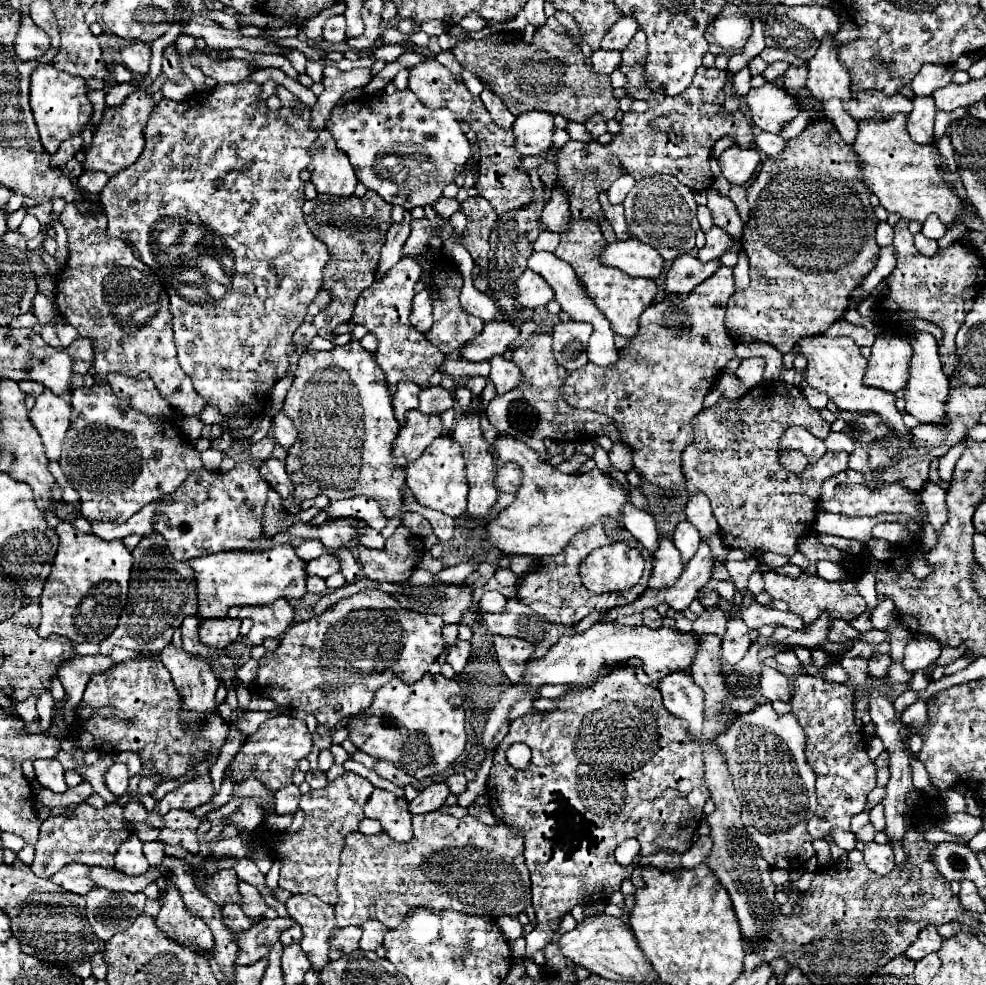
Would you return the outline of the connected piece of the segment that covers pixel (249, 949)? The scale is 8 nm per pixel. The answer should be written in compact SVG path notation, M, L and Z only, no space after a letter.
M264 919L260 923L256 923L250 931L242 933L238 937L238 947L240 947L240 953L238 953L238 959L236 959L236 965L252 965L260 959L264 959L272 945L280 939L282 931L290 929L296 921L294 919Z

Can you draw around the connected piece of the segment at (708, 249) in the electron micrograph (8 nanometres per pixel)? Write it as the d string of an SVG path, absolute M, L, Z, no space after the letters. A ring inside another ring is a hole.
M712 227L706 233L706 245L698 251L698 259L704 261L704 263L718 261L724 255L724 251L732 249L732 245L736 245L736 241L728 233L724 233L718 227Z

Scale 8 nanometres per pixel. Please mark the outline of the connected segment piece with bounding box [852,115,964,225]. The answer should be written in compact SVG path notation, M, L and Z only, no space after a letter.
M880 115L872 119L858 121L858 133L852 149L862 167L860 181L880 199L880 205L888 213L898 213L902 219L926 221L928 215L936 213L944 225L950 225L964 211L964 203L940 177L936 163L940 159L938 149L932 145L918 145L906 131L906 117L896 115L882 119Z

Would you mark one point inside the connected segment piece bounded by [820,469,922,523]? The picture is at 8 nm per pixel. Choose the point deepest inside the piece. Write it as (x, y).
(845, 493)

